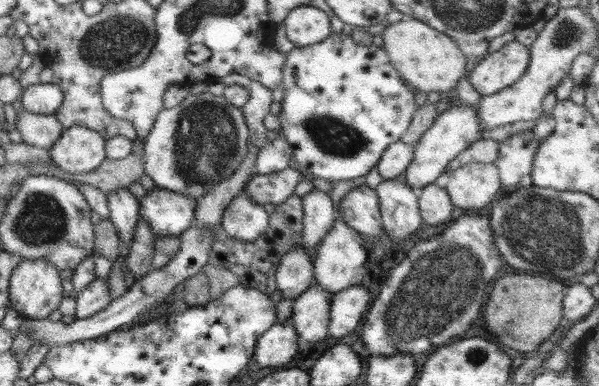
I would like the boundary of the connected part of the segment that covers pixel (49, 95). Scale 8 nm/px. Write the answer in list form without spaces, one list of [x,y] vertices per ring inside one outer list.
[[[36,83],[22,90],[19,97],[22,107],[36,115],[54,115],[60,108],[64,93],[60,87],[52,83]]]

